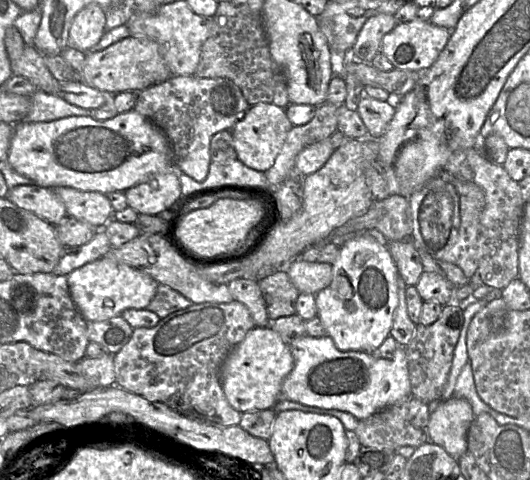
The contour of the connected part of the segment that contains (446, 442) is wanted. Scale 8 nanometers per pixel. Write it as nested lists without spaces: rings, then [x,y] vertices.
[[[457,397],[440,402],[429,416],[426,433],[427,442],[442,447],[452,458],[458,460],[467,451],[467,433],[474,418],[470,403]]]

